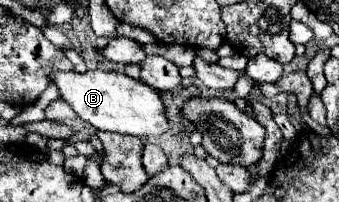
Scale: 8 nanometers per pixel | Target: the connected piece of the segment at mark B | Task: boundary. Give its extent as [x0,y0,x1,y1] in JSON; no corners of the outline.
[49,70,169,136]

